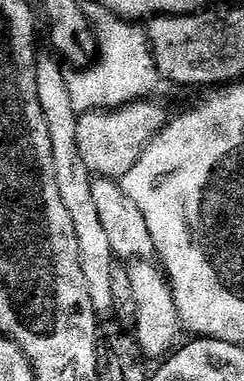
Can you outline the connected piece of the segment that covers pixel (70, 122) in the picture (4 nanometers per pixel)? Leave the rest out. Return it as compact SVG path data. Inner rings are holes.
M39 58L34 72L40 109L44 113L44 121L52 137L52 161L56 173L56 185L60 189L60 201L64 201L64 206L67 207L68 217L72 217L72 225L76 225L76 241L80 245L80 261L84 269L84 281L90 290L90 300L95 305L102 303L110 305L112 304L112 269L116 265L116 256L107 234L104 233L103 222L100 221L92 199L91 173L84 165L84 157L80 157L80 148L76 145L79 112L75 111L72 105L72 97L68 97L63 72L58 72L59 64L51 59Z

